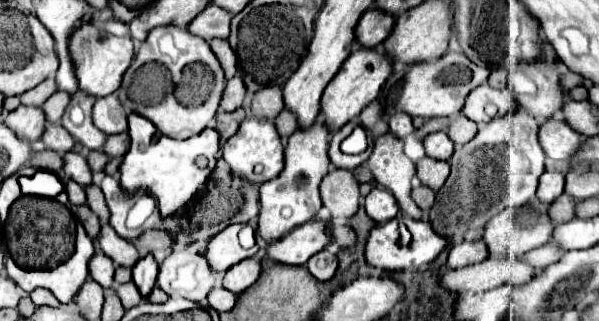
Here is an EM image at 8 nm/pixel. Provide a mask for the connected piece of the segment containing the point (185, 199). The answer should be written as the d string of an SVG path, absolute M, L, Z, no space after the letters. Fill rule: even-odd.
M128 115L128 135L130 149L126 151L120 165L120 185L126 193L146 191L158 203L162 219L174 217L188 209L188 205L202 193L206 183L210 181L220 153L220 133L216 129L204 129L200 135L178 141L172 137L164 137L154 123L150 123L142 115ZM204 155L210 161L210 169L198 167L196 157Z

